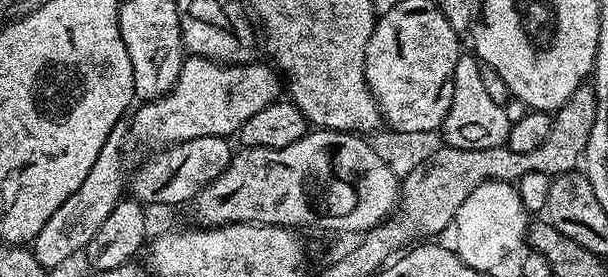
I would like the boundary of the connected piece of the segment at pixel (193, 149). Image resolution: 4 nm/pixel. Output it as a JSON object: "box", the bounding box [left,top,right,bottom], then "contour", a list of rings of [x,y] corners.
{"box":[127,137,235,206],"contour":[[[200,137],[199,139],[187,139],[180,141],[177,145],[167,145],[163,149],[150,152],[149,157],[137,170],[132,170],[127,181],[127,189],[136,200],[146,206],[152,205],[181,205],[192,202],[193,196],[201,191],[207,183],[211,183],[227,169],[233,161],[235,152],[234,146],[229,146],[230,142],[223,137]]]}

